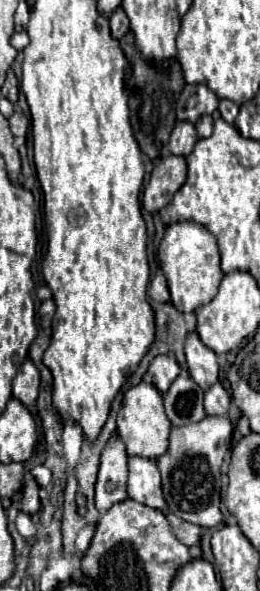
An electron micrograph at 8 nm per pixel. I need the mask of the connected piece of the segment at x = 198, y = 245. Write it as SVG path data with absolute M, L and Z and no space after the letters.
M196 221L170 223L164 233L164 239L160 241L158 257L168 281L172 305L178 311L190 313L190 311L196 311L200 305L210 303L214 299L224 273L220 269L220 253L216 245L216 237L204 225Z

